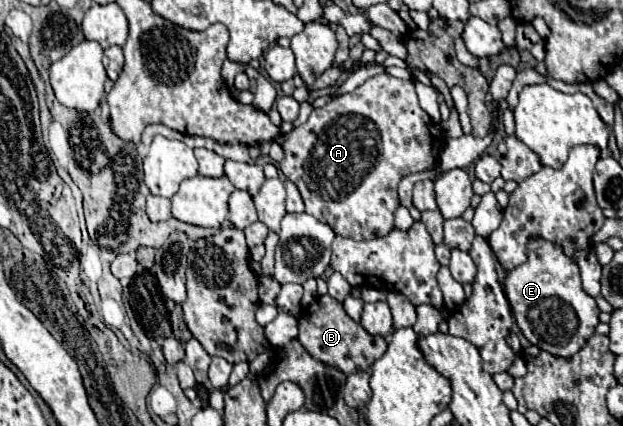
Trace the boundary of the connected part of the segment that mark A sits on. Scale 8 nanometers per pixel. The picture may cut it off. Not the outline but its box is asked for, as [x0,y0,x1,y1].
[277,74,443,240]

